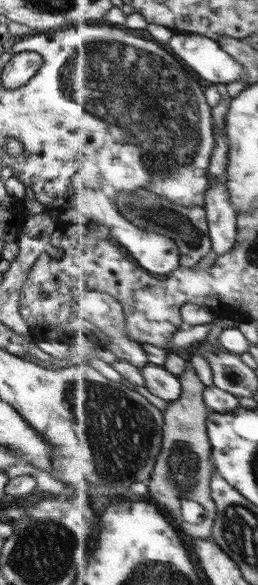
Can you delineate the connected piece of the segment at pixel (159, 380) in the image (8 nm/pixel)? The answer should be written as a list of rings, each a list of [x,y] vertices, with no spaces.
[[[149,363],[141,368],[142,375],[146,379],[145,388],[151,394],[162,398],[162,400],[172,403],[179,400],[183,395],[183,385],[178,375],[168,372],[162,366]]]

